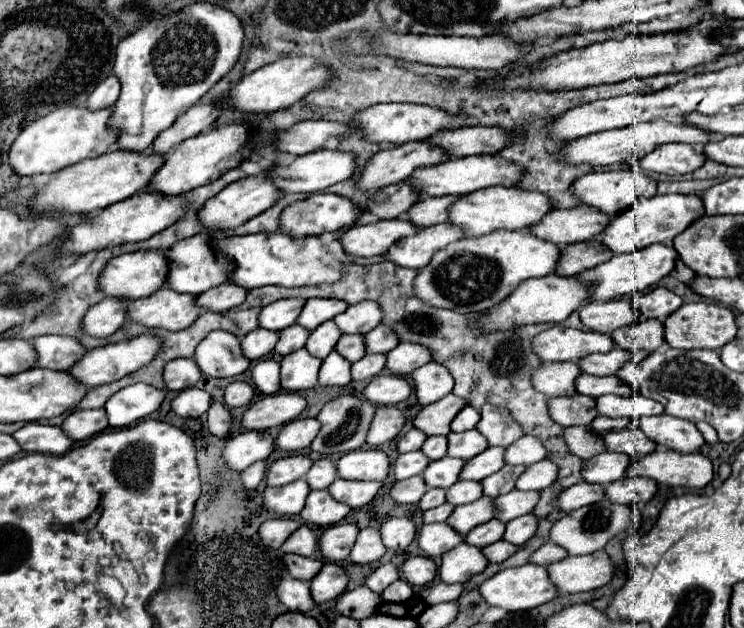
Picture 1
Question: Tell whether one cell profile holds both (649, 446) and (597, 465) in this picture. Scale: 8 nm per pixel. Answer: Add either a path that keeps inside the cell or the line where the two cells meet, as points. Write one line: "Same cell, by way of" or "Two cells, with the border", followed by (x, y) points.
Two cells, with the border (605, 451), (628, 454), (628, 456), (630, 456), (632, 460)

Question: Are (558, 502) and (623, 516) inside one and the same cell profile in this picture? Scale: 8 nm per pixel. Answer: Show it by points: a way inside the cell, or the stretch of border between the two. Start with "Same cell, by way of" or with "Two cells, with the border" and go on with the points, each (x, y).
Two cells, with the border (562, 514), (569, 514), (574, 510), (579, 510), (584, 506), (591, 506), (592, 504), (596, 504), (596, 502), (601, 502), (603, 499), (605, 499)

